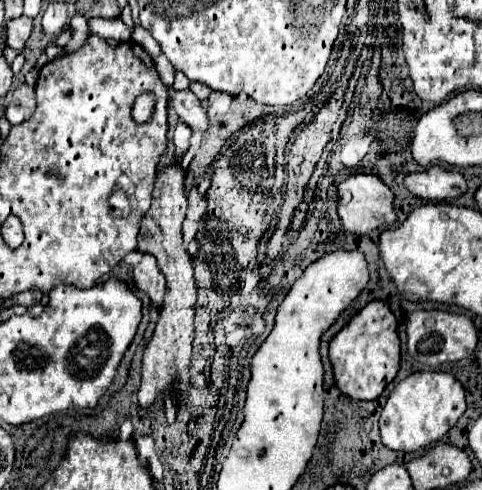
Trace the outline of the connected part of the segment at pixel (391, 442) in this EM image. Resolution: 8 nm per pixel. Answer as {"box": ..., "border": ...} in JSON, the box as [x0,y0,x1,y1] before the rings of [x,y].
{"box":[379,373,465,453],"border":[[[413,373],[389,393],[379,419],[381,441],[391,451],[413,453],[441,437],[465,411],[465,389],[451,373]]]}

